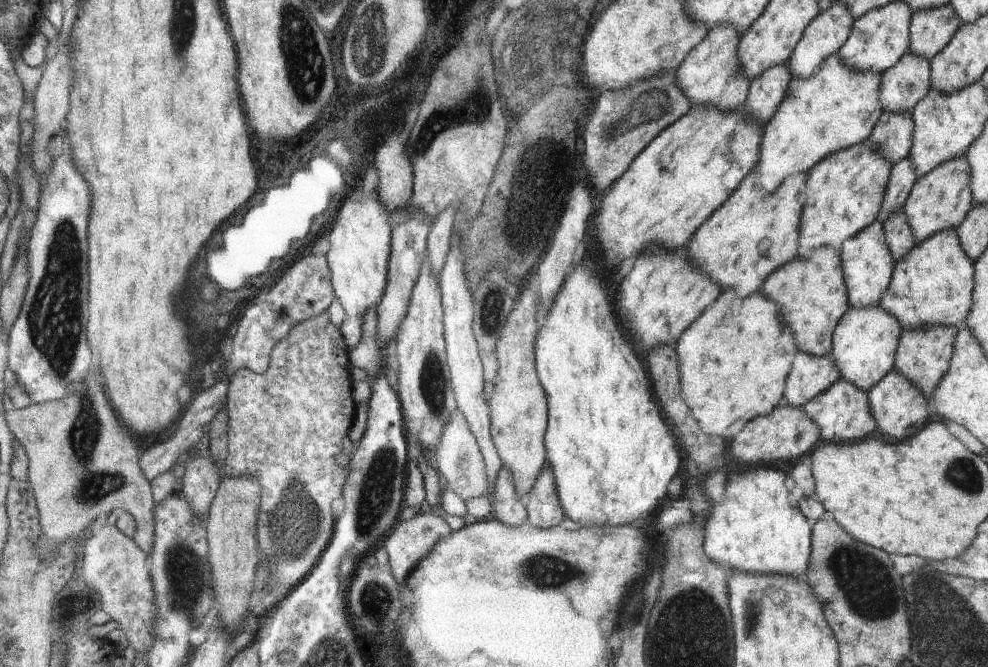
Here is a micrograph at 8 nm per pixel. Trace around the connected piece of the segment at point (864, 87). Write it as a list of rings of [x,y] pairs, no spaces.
[[[838,54],[828,56],[810,78],[791,80],[788,94],[778,112],[763,128],[760,159],[754,172],[760,174],[760,190],[776,190],[787,178],[807,174],[824,158],[869,140],[880,119],[880,78],[878,72],[858,72],[840,62]]]

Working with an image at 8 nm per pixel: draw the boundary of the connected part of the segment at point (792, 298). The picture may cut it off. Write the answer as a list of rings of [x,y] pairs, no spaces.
[[[819,248],[808,258],[798,258],[788,266],[780,266],[768,282],[764,282],[764,294],[782,308],[782,319],[794,335],[799,352],[810,356],[824,356],[834,348],[834,333],[839,321],[847,314],[850,303],[847,284],[840,262],[841,250]]]

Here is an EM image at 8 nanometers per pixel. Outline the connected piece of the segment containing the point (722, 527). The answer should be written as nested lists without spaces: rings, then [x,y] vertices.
[[[758,466],[746,472],[732,472],[724,486],[724,500],[713,504],[704,520],[704,547],[712,562],[724,566],[727,570],[742,572],[760,572],[760,574],[784,574],[784,576],[804,576],[811,565],[810,522],[804,518],[799,508],[790,506],[790,492],[784,482],[786,474],[778,468]]]

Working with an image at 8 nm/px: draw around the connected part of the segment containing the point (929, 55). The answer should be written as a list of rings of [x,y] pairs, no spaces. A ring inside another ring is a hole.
[[[951,4],[916,10],[911,17],[911,47],[907,52],[930,60],[942,52],[961,25]]]

